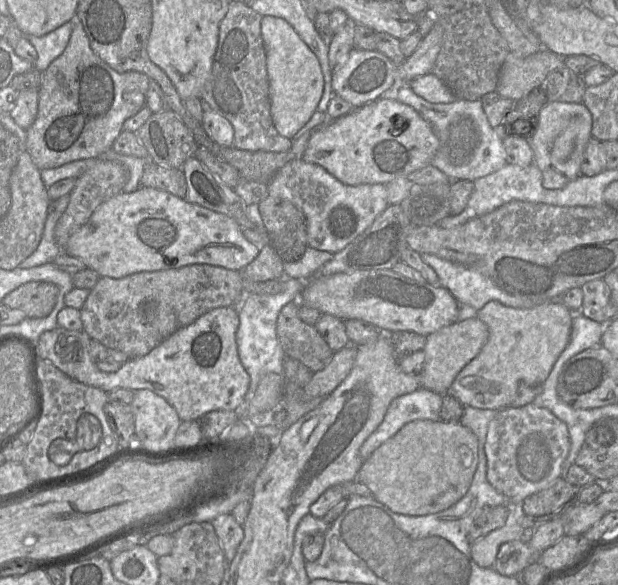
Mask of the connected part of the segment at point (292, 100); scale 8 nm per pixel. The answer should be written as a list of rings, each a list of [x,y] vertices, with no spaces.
[[[263,16],[261,36],[266,53],[273,125],[281,136],[291,139],[310,119],[320,101],[324,88],[321,66],[315,54],[283,18]]]

